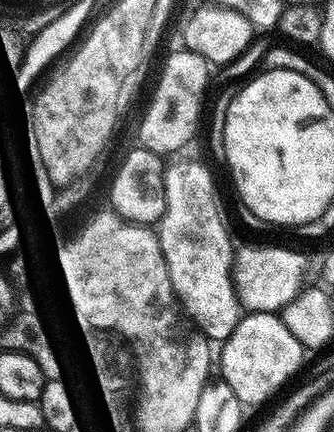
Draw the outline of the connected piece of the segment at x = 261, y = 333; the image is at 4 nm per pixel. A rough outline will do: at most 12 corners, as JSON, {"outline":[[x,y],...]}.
{"outline":[[247,312],[217,356],[244,406],[302,366],[303,344],[273,312]]}

